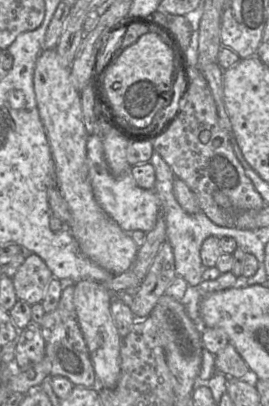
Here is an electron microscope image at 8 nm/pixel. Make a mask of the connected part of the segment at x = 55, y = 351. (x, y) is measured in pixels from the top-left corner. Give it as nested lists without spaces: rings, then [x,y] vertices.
[[[77,318],[56,324],[46,333],[45,356],[50,360],[50,377],[63,376],[73,385],[96,387],[96,376]]]

